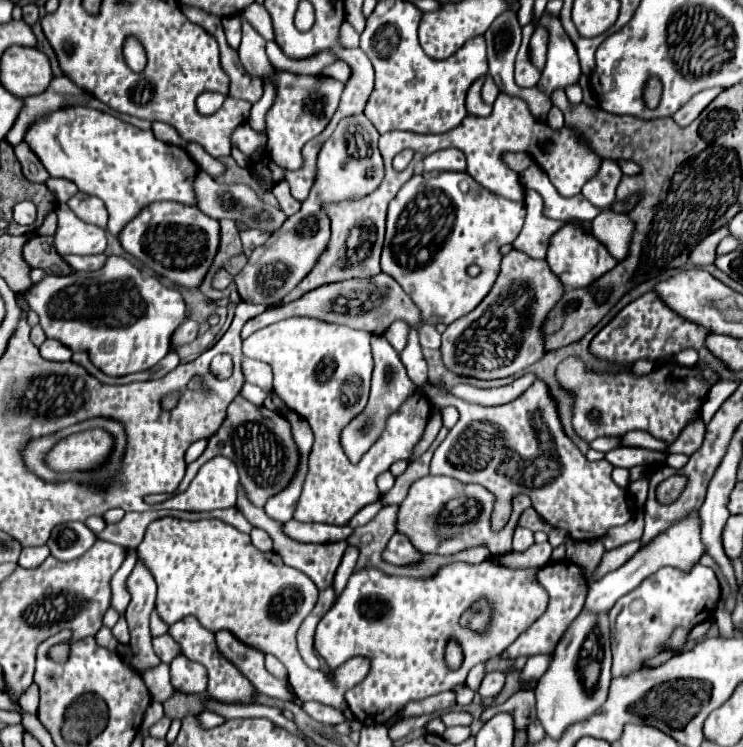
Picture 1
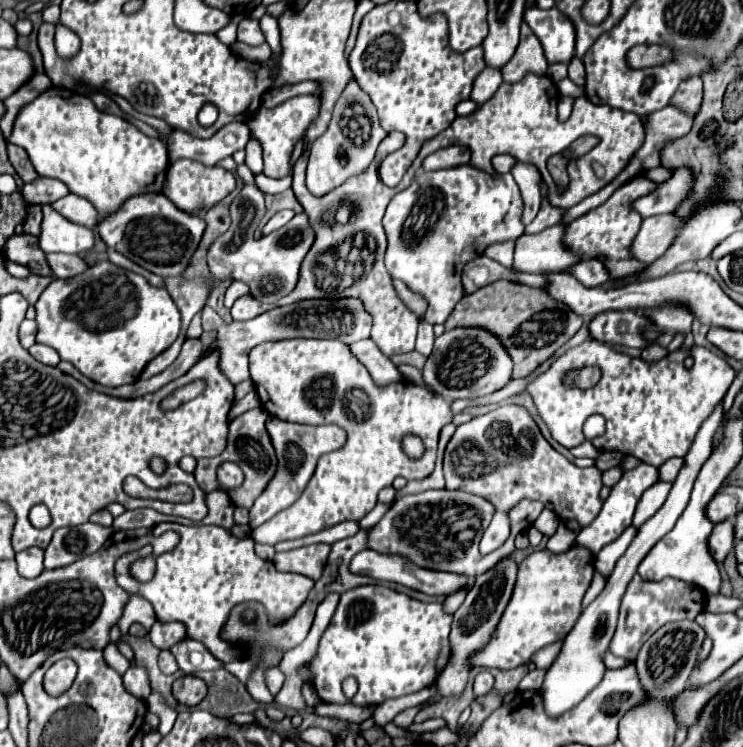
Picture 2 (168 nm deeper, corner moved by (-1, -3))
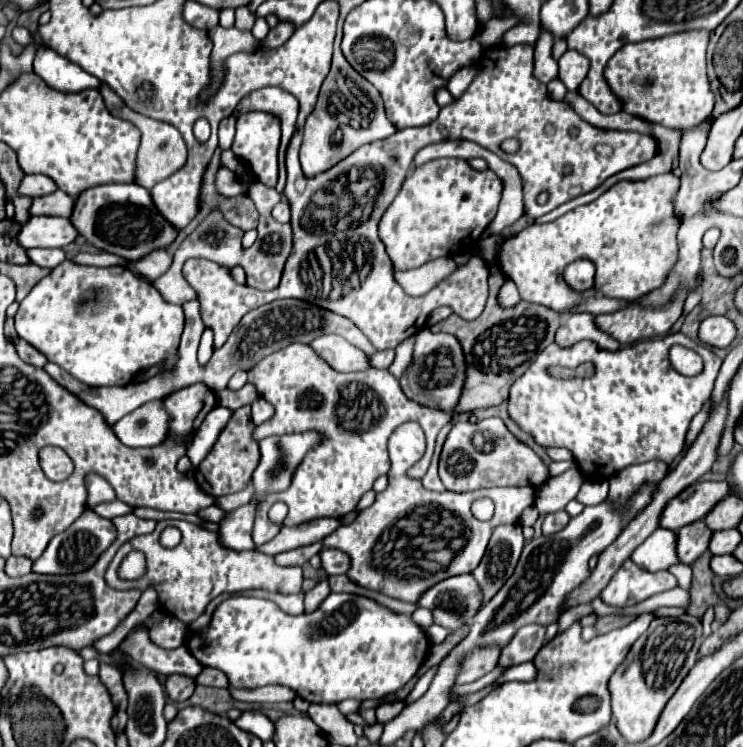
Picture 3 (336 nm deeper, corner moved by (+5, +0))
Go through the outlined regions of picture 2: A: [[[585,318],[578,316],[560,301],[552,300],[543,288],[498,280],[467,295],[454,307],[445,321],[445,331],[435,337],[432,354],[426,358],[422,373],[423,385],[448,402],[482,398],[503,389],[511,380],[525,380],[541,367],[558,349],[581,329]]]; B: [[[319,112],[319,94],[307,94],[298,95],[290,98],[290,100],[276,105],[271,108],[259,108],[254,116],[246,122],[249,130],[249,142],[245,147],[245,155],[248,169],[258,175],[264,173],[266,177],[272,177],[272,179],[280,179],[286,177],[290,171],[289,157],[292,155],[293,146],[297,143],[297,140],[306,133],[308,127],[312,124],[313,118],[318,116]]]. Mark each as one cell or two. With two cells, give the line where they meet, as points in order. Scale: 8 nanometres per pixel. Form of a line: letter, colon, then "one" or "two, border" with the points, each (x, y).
A: two, border (446, 330), (457, 327), (478, 327), (489, 332), (499, 341), (512, 363), (510, 380)
B: two, border (249, 140), (254, 139), (260, 146), (263, 172)

